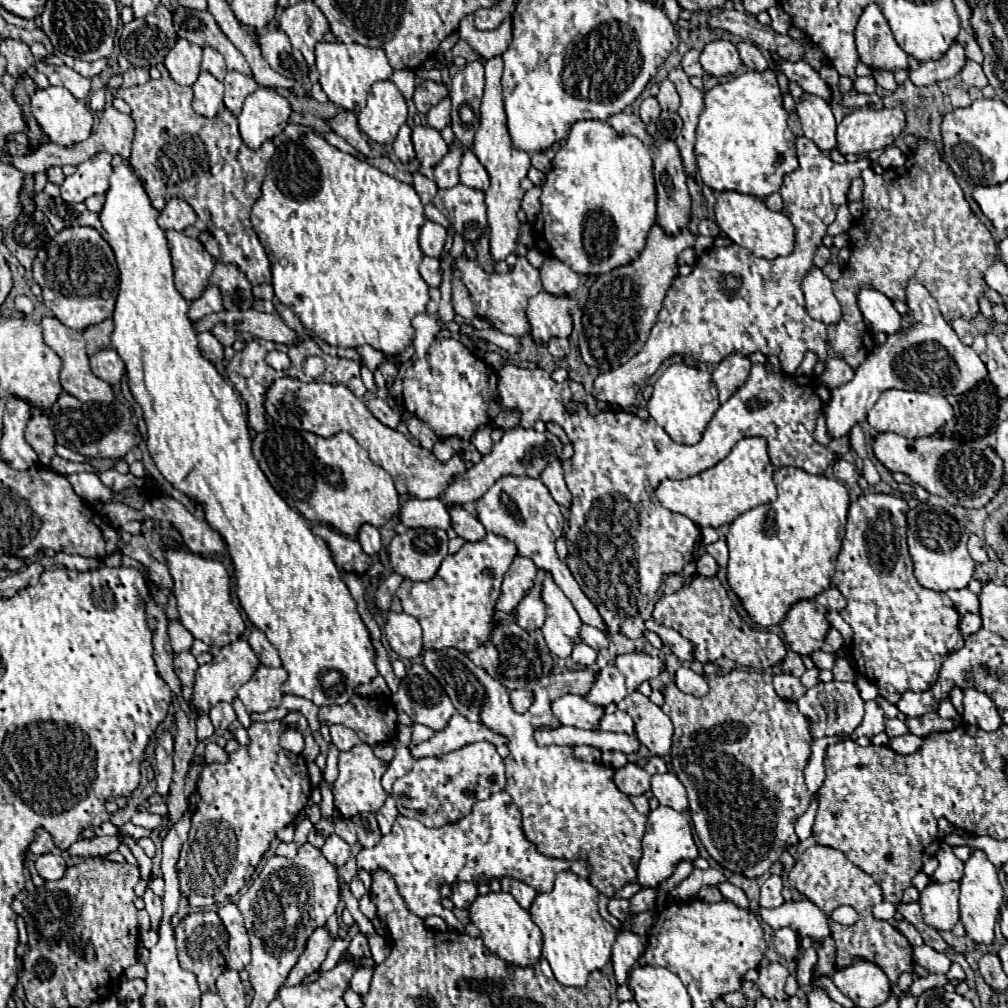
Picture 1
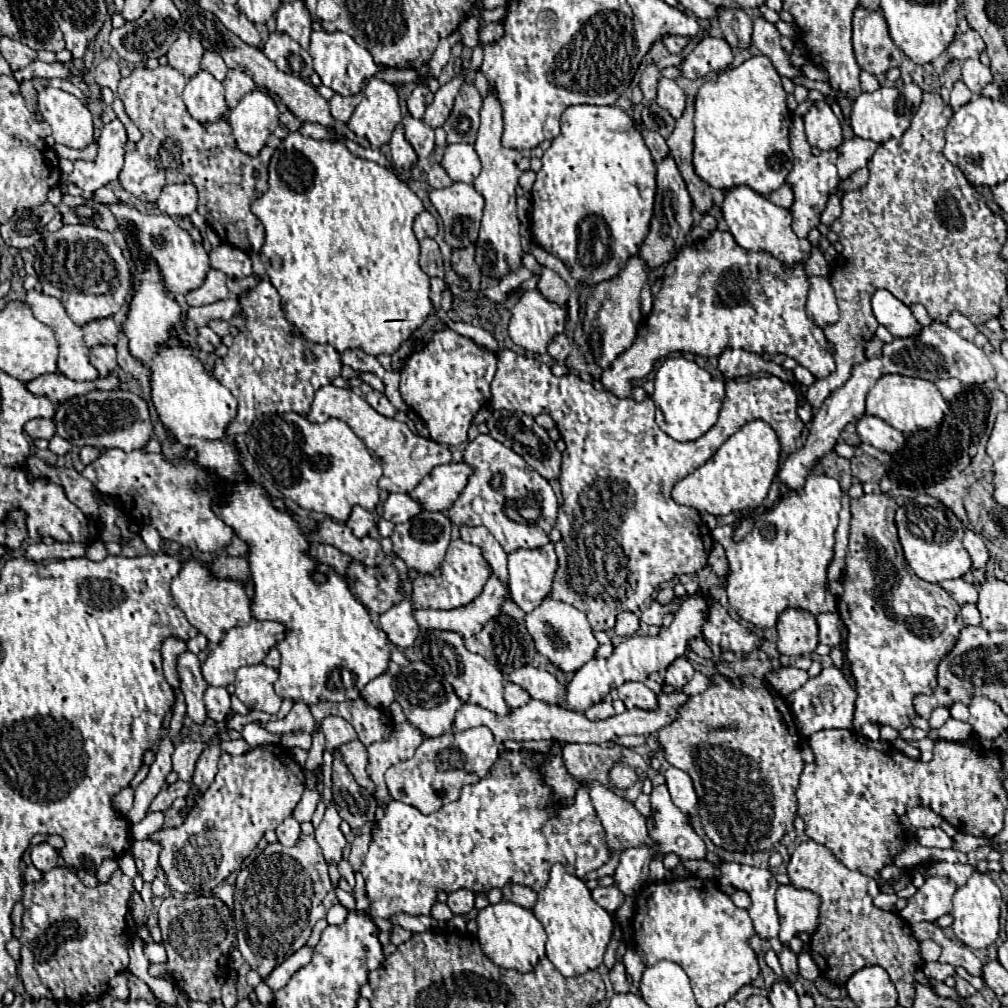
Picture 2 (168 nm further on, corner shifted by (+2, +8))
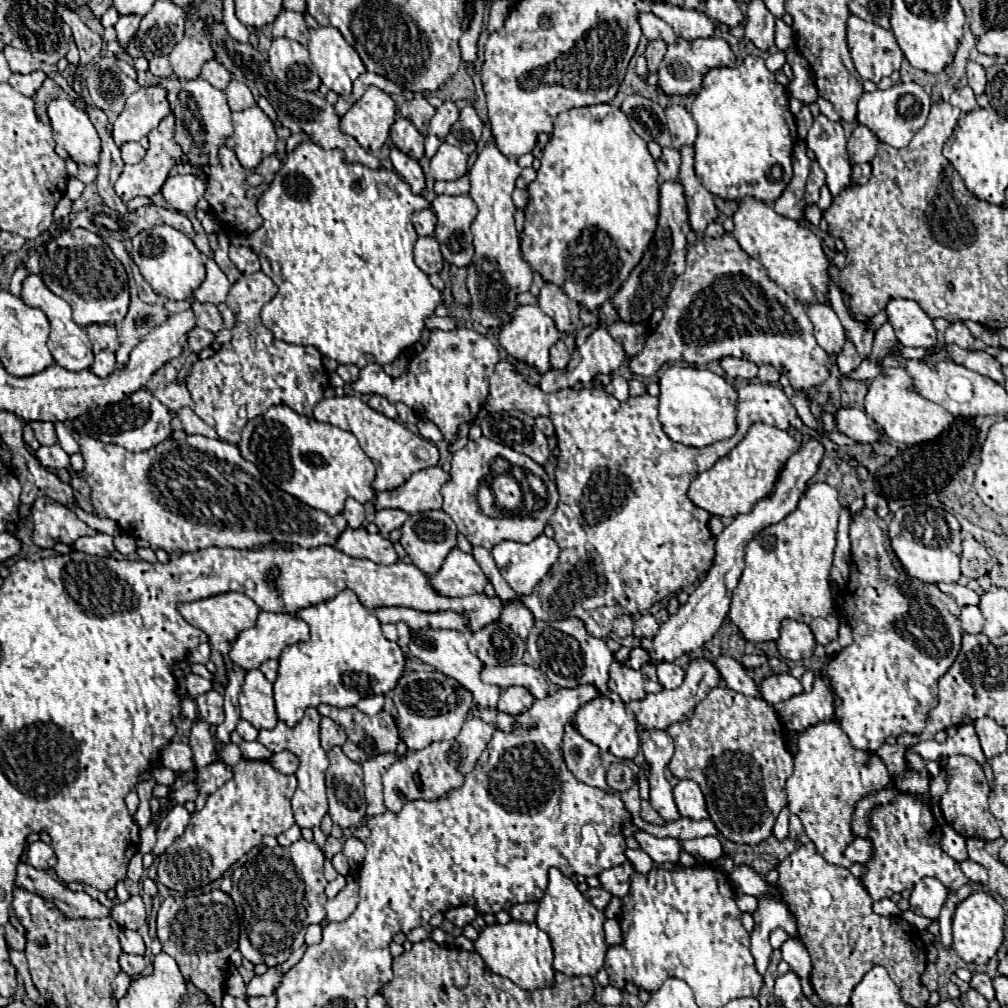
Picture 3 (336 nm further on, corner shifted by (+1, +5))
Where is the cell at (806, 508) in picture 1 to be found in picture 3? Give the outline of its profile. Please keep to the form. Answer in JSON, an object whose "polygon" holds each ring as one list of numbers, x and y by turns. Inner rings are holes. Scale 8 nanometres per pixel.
{"polygon":[[815,483,799,499,793,513,749,541,745,547,745,569,733,591,727,615,747,641,777,641,783,619,795,619,809,625,815,617,833,613,829,571,833,563,839,511,837,489,827,483]]}

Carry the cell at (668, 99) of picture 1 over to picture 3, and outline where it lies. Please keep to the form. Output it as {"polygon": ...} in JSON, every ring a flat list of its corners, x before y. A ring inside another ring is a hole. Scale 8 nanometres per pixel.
{"polygon":[[675,105,665,109,665,115,669,121,669,131,671,131,671,147,681,151,683,145,693,145,697,137,697,127,691,113,685,107]]}

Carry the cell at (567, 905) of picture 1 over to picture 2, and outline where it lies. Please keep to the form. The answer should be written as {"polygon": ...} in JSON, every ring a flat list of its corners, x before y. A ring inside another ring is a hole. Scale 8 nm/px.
{"polygon":[[562,864,552,866,550,880,538,892,538,900,536,900,536,906,532,908,532,912,542,922,544,930,548,934,546,956,558,968,558,972,562,976,566,976,566,978,580,976,588,970,596,970,602,964,606,946,612,936,614,920,606,910,602,910,594,902,586,884,578,876,566,872,566,868]]}

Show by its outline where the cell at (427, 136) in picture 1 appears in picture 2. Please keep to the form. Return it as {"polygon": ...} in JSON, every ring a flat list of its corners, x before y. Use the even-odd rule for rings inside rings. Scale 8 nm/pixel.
{"polygon":[[404,116,402,120,406,140,412,144,416,154,420,158,428,158,430,152,434,150,434,130,426,126,422,120,416,120,412,116]]}

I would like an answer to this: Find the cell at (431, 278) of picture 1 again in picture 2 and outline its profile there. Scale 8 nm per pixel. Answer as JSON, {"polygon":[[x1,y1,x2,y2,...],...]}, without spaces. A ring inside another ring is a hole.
{"polygon":[[432,238,420,240,420,268,428,276,438,276,444,278,444,268,442,268,442,254,438,244]]}

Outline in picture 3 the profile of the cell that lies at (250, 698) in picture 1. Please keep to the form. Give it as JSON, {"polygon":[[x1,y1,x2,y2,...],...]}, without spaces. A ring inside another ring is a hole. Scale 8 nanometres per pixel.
{"polygon":[[259,669,247,671,239,695,239,709,241,719,249,721,255,729,273,729,277,725,273,685,263,677]]}

